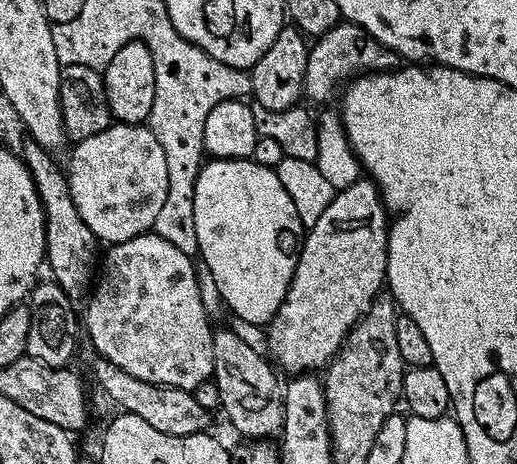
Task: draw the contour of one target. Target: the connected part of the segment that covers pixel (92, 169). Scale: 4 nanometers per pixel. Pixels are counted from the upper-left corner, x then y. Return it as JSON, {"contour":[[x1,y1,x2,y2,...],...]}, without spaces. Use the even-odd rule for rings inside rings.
{"contour":[[115,122,107,130,76,141,73,148,65,166,68,189,71,190,71,198,79,216,87,222,88,228,97,236,98,241,114,244,144,235,152,227,154,218,166,200,166,186,169,183,166,152,154,132,142,123]]}

